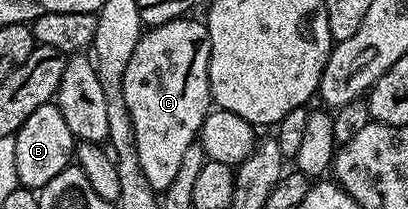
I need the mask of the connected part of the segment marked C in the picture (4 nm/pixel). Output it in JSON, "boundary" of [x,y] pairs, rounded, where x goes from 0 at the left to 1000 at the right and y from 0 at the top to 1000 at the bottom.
{"boundary":[[[463,77],[436,81],[400,120],[360,134],[324,249],[321,292],[304,340],[304,478],[321,541],[324,617],[331,632],[333,722],[341,727],[343,799],[380,914],[422,895],[431,813],[451,766],[451,722],[478,689],[493,641],[505,545],[520,517],[510,301],[515,297],[515,172],[502,96],[466,100]]]}

